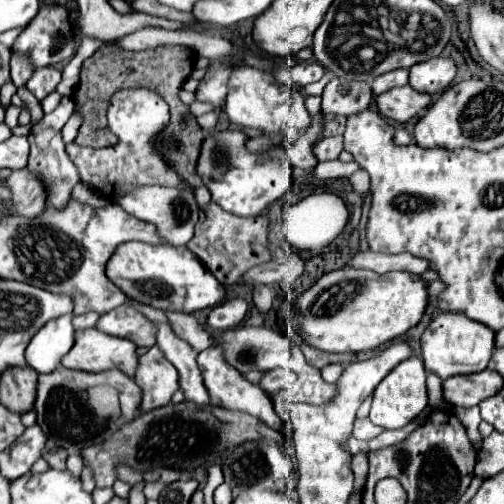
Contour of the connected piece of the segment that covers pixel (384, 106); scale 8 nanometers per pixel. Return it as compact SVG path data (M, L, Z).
M408 84L376 96L376 106L380 116L386 116L388 120L394 122L408 122L428 104L430 104L430 96L412 90Z

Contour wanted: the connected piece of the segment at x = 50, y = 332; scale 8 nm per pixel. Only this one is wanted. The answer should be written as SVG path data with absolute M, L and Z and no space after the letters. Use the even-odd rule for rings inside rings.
M62 316L58 320L50 320L46 326L42 326L32 342L26 348L26 362L36 372L54 372L62 356L70 352L74 344L74 328L72 328L72 316Z

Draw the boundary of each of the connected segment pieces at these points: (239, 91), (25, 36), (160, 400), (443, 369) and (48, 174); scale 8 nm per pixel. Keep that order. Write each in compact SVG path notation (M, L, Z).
M230 66L232 74L228 78L226 114L230 110L230 120L242 128L254 128L258 132L282 132L286 142L296 140L310 126L310 114L304 108L304 96L284 84L274 82L276 78L264 70L252 66Z
M44 4L38 10L38 16L22 30L22 34L14 42L14 50L28 54L36 68L56 66L60 60L70 60L76 53L74 48L74 27L68 20L68 10L60 4Z
M152 346L144 356L140 356L136 382L142 388L142 402L138 410L140 414L150 412L166 406L178 390L178 370L166 360L166 356L162 356L158 346Z
M456 312L438 314L422 334L422 360L428 372L434 372L442 380L460 374L476 374L486 370L494 352L494 332L484 324L466 318Z
M42 118L38 124L34 124L34 128L28 134L28 142L30 142L30 158L28 158L28 168L36 174L42 176L42 180L48 184L50 188L50 196L48 196L48 206L56 206L56 208L64 208L66 202L70 200L72 188L80 182L78 170L72 164L72 160L66 156L64 152L64 140L62 140L62 126L66 124L68 118Z

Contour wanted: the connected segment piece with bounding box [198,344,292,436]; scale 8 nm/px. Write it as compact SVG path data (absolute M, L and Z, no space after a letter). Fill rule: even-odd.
M210 346L208 350L200 352L198 354L198 366L202 370L202 376L204 376L204 386L208 388L210 392L210 398L214 404L222 404L224 408L230 408L230 410L242 410L242 412L248 412L256 418L260 418L264 424L268 424L272 430L284 430L286 436L290 436L288 432L292 432L292 426L286 424L274 410L270 398L262 392L262 388L250 384L236 368L230 368L230 364L226 364L226 360L222 360L222 348L216 346Z

